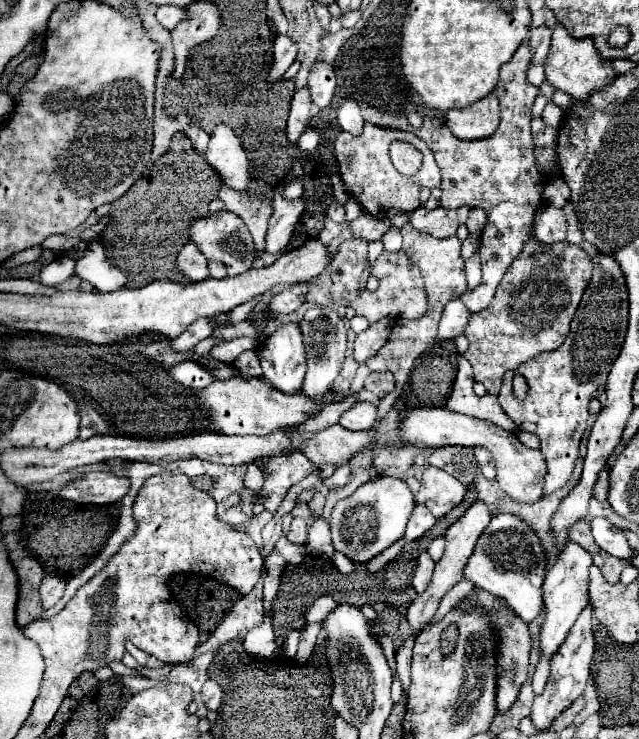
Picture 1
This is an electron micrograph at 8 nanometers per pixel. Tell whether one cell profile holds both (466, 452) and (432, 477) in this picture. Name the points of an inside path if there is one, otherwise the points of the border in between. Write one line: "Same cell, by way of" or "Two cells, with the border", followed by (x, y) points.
Two cells, with the border (429, 466), (439, 467), (440, 469), (442, 469), (442, 471), (446, 471), (446, 473), (449, 473), (450, 475), (457, 477), (465, 486), (469, 488)

